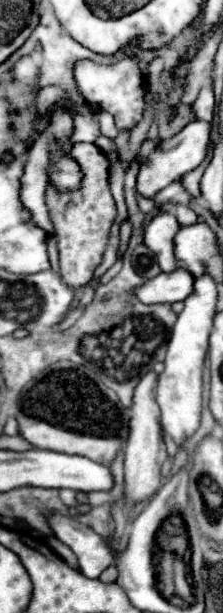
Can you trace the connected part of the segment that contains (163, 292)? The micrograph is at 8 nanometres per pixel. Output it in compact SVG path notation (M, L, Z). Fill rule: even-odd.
M185 269L159 273L157 277L147 279L141 285L137 285L131 293L135 293L137 301L145 305L185 301L185 297L193 293L193 277L189 277Z

